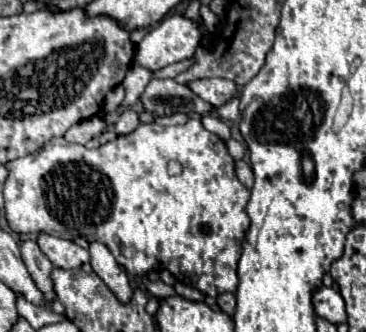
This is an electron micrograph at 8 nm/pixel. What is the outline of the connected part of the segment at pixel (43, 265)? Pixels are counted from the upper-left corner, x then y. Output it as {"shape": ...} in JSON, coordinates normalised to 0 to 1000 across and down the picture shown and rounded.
{"shape":[[[66,726],[60,732],[60,780],[66,780],[93,852],[120,883],[120,901],[137,913],[153,895],[148,870],[142,870],[142,846],[137,846],[137,816],[148,810],[148,798],[109,756],[98,726]]]}

